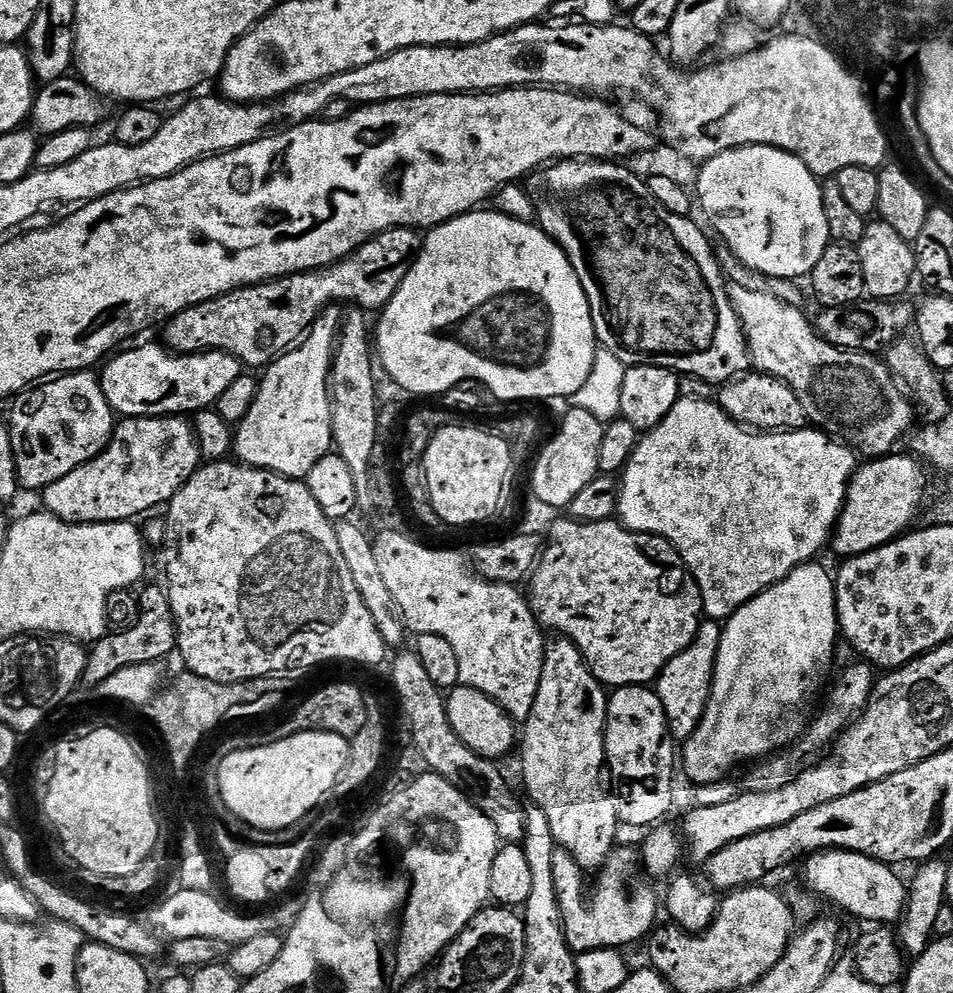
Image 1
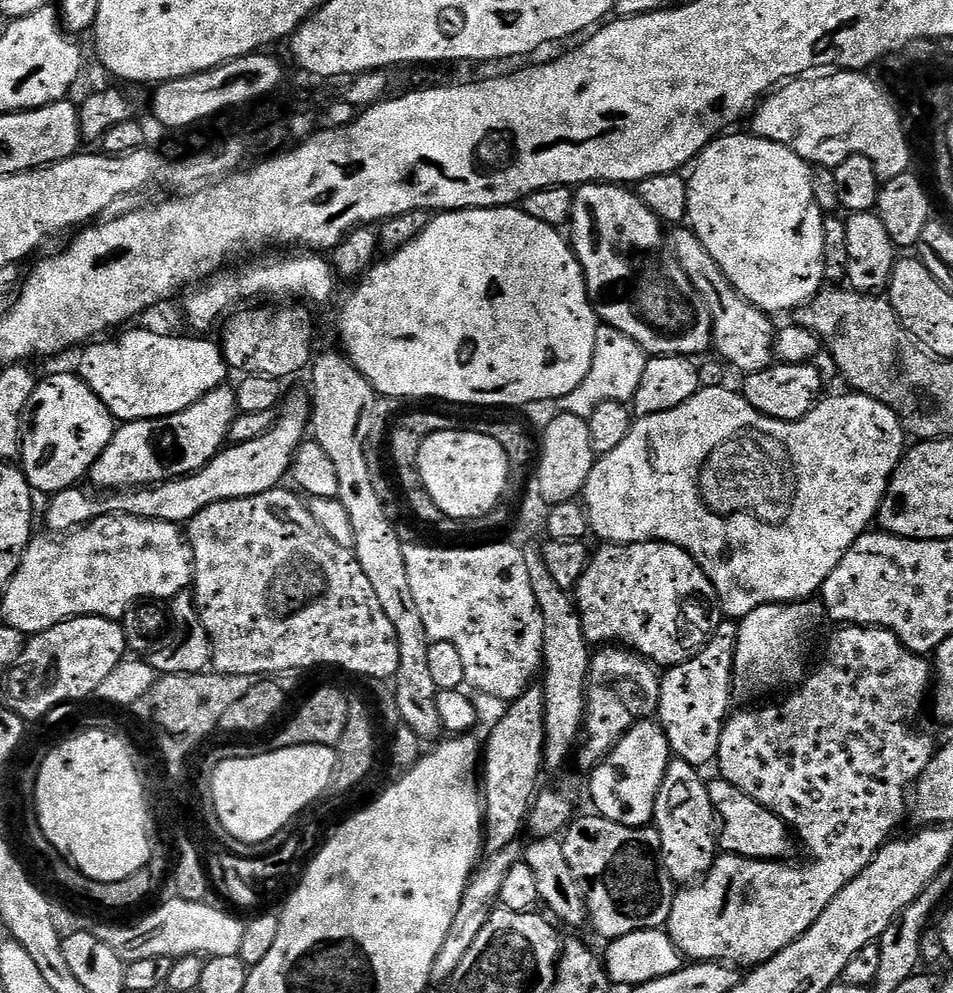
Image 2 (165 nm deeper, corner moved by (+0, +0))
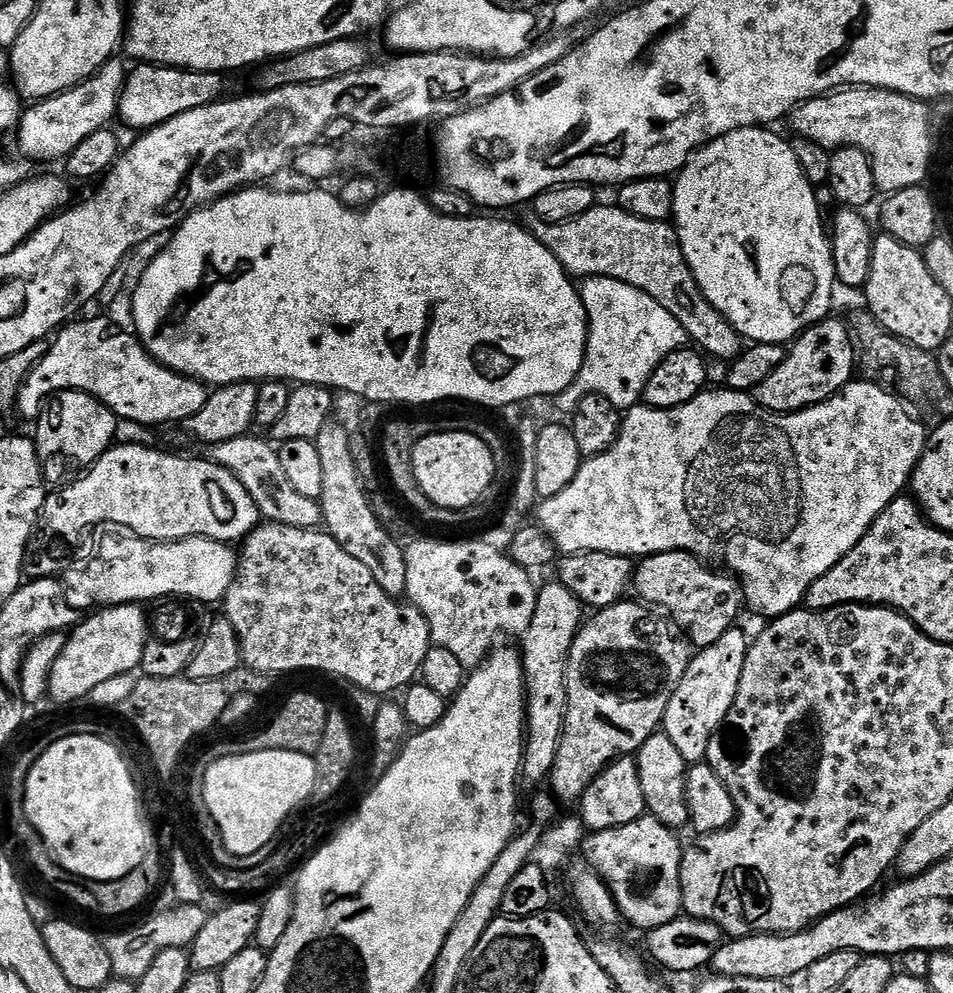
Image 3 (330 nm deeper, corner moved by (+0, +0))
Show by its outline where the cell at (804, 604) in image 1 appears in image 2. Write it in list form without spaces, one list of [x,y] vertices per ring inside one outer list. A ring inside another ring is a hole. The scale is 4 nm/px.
[[[812,598],[790,604],[758,606],[758,610],[746,614],[736,629],[736,653],[732,667],[732,687],[735,695],[760,696],[763,692],[774,691],[780,683],[792,684],[788,686],[799,685],[806,675],[804,659],[808,656],[808,639],[815,634],[818,620],[824,619],[823,603]]]

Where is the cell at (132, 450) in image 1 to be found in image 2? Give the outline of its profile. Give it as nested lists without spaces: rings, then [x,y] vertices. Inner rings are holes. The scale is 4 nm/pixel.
[[[221,386],[215,388],[210,394],[206,394],[198,402],[194,402],[194,406],[190,406],[186,410],[182,410],[178,414],[170,414],[169,416],[163,416],[162,418],[154,418],[153,420],[129,420],[121,423],[117,427],[116,432],[110,438],[110,442],[106,446],[106,450],[102,450],[100,457],[96,459],[92,464],[92,471],[90,473],[90,481],[96,488],[105,488],[105,493],[115,494],[121,490],[139,490],[149,486],[155,486],[157,484],[164,484],[167,480],[176,480],[180,476],[189,476],[192,472],[199,472],[201,468],[205,468],[212,459],[225,447],[228,440],[228,431],[230,426],[234,422],[234,418],[238,414],[236,407],[236,394],[231,387]]]

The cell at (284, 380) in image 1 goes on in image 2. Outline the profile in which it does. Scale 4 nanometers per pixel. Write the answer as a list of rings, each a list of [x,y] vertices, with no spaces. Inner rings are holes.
[[[292,392],[289,396],[287,393],[282,400],[282,411],[269,432],[262,434],[262,438],[225,447],[199,472],[136,491],[121,490],[107,497],[108,504],[96,496],[87,496],[80,486],[57,492],[49,499],[52,501],[49,502],[48,513],[44,516],[48,523],[47,531],[52,534],[66,534],[77,526],[88,524],[96,517],[107,516],[109,513],[183,525],[194,519],[207,504],[246,498],[281,487],[283,480],[280,479],[289,475],[292,458],[309,435],[311,415],[312,405],[305,393],[304,396],[300,392]]]

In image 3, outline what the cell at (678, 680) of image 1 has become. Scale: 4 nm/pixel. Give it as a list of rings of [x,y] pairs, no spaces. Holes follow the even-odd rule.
[[[733,626],[722,634],[722,638],[718,638],[718,642],[699,649],[689,659],[686,674],[682,674],[682,682],[678,682],[666,706],[662,730],[689,766],[707,761],[710,738],[714,738],[726,714],[730,714],[730,706],[734,706],[749,643],[750,636],[740,626]]]

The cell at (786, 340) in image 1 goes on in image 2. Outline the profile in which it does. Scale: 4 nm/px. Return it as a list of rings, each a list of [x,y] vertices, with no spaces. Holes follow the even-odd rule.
[[[676,226],[671,229],[670,251],[712,315],[712,342],[715,355],[724,363],[731,364],[740,374],[757,372],[769,367],[774,360],[773,317],[767,312],[761,312],[759,308],[753,308],[743,296],[736,293],[691,227]]]

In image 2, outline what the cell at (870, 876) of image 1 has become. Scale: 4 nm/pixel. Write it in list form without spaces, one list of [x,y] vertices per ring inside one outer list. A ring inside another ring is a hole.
[[[723,778],[707,781],[710,802],[716,811],[718,821],[718,844],[725,853],[745,856],[751,860],[783,861],[794,845],[794,836],[784,819],[774,814],[771,808],[762,806],[747,796],[738,786]]]

